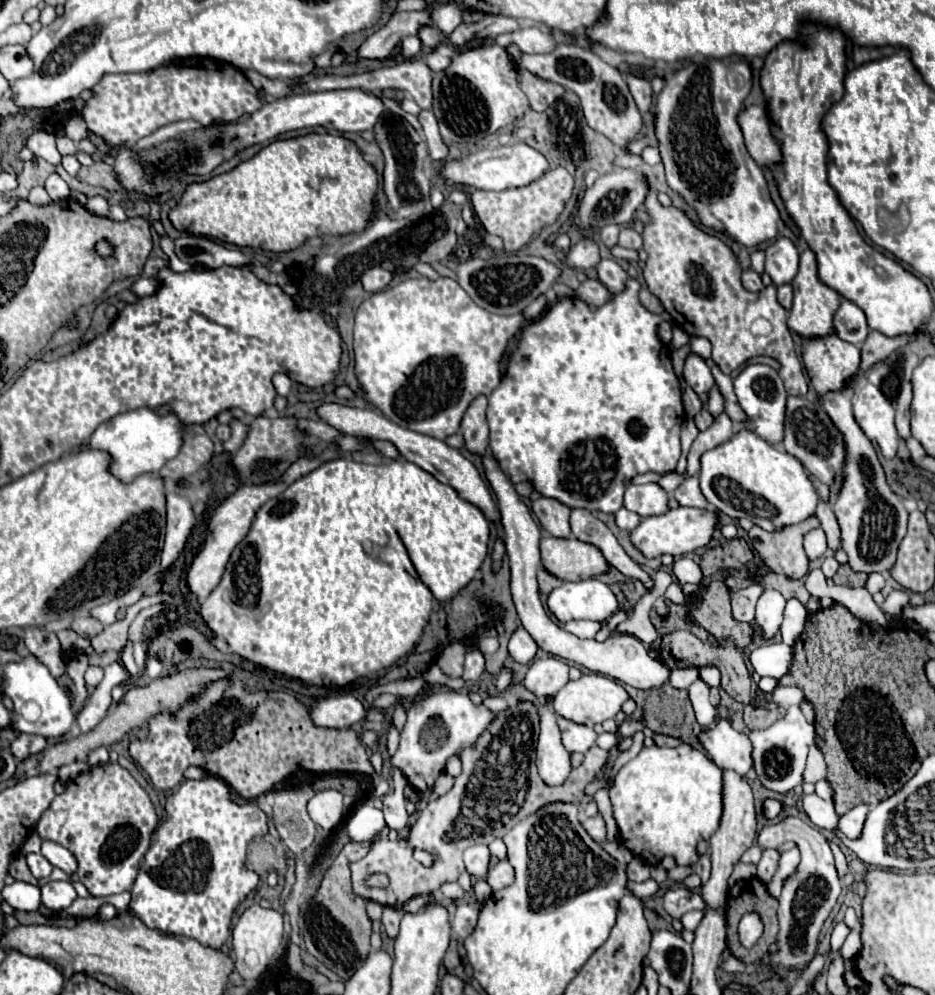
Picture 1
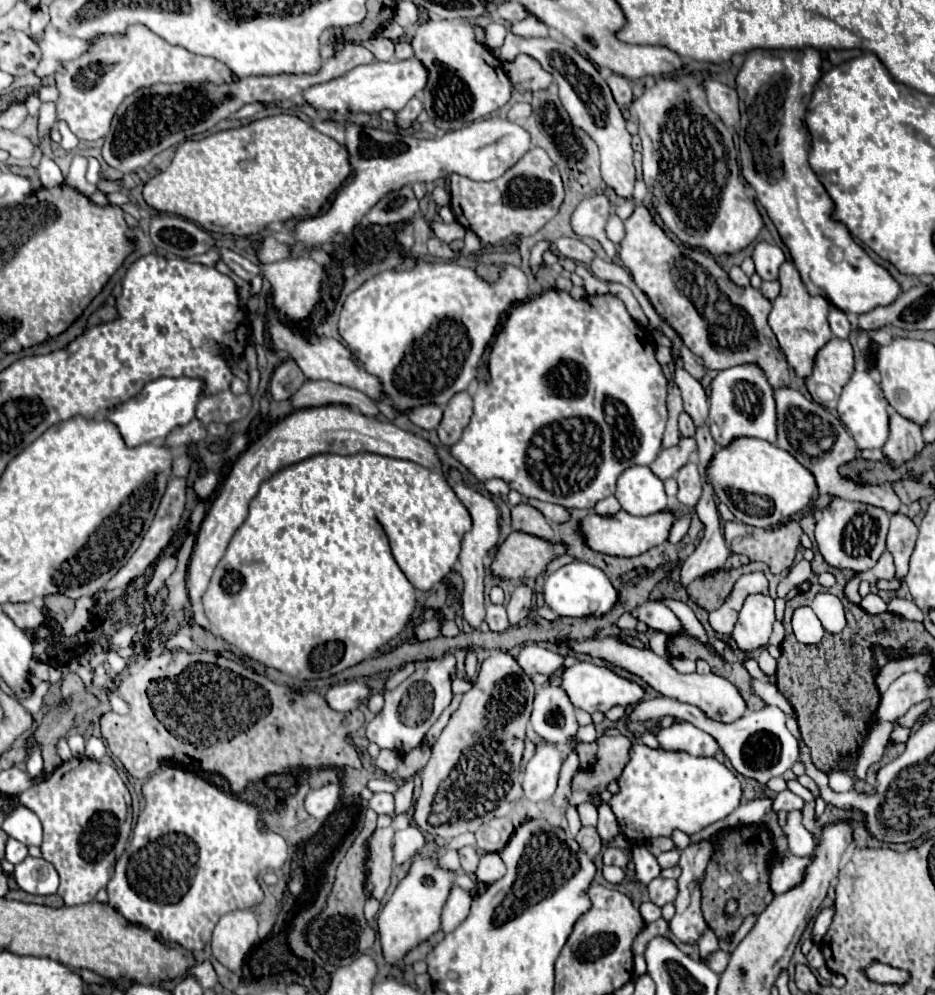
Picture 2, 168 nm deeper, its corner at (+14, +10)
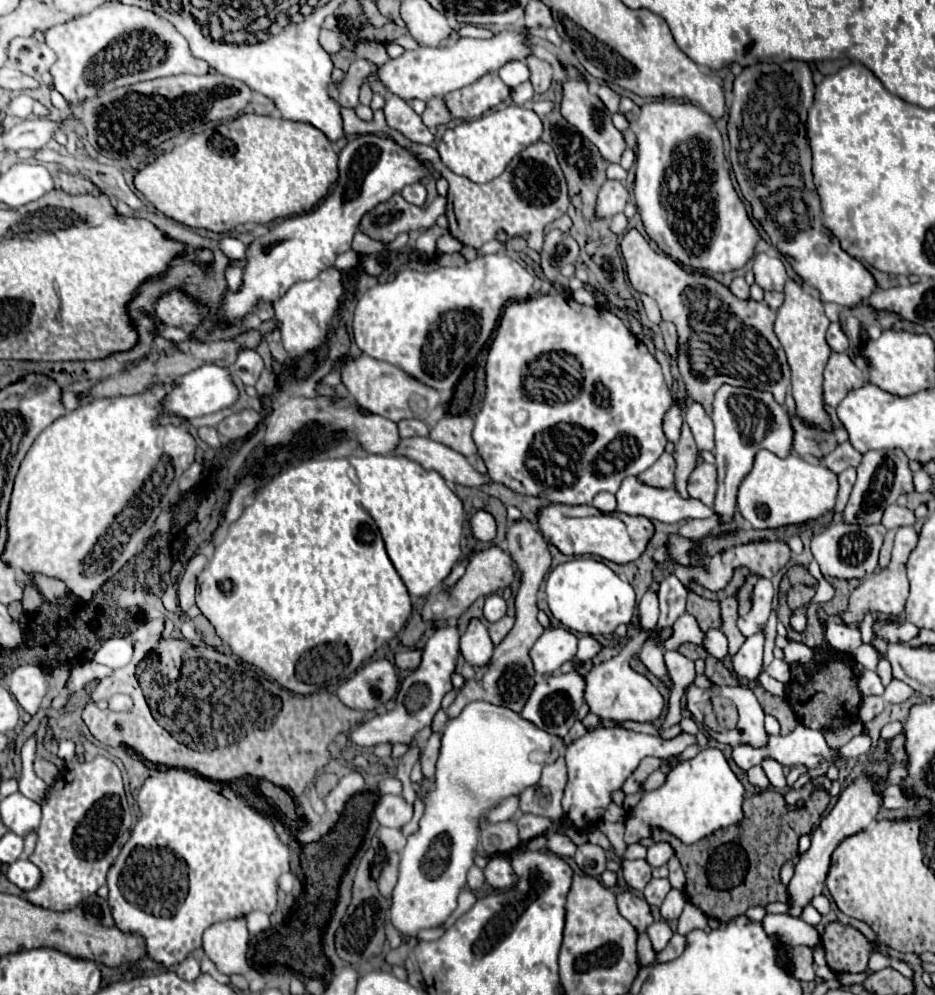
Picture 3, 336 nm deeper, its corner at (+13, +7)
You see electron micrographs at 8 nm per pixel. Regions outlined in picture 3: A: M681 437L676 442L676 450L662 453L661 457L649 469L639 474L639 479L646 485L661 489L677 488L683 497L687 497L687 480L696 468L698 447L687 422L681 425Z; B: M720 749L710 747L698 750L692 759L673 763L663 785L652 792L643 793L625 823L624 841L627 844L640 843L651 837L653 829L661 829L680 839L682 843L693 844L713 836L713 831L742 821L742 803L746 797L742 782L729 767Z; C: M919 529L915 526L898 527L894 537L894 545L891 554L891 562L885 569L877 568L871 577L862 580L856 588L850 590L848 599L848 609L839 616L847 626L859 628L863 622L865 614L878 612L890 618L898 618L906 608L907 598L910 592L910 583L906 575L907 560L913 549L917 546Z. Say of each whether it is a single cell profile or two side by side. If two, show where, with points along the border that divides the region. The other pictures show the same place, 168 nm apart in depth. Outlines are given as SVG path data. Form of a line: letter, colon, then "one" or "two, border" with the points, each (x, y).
A: two, border (674, 454), (673, 459), (676, 462), (673, 474), (674, 487)
B: one
C: one

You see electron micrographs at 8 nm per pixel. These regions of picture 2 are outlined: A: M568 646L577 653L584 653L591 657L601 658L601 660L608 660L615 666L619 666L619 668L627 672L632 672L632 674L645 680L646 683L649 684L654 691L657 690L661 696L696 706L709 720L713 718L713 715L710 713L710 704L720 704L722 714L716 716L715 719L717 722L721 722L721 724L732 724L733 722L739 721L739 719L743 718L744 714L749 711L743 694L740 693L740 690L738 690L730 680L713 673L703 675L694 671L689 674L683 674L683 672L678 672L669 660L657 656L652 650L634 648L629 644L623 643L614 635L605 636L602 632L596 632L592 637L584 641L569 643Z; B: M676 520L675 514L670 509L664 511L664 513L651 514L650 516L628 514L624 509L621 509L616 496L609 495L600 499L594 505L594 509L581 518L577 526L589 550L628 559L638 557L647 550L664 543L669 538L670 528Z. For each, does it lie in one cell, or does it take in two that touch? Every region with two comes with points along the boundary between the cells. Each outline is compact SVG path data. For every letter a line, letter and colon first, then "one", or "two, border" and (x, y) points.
A: one
B: two, border (621, 509), (608, 515), (601, 515), (592, 511)

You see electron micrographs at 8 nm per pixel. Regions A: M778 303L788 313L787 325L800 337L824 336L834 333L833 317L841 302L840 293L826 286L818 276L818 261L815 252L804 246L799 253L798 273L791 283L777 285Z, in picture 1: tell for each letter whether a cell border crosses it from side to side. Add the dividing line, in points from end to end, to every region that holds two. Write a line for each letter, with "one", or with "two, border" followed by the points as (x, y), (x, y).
A: two, border (791, 283), (792, 304), (788, 313)

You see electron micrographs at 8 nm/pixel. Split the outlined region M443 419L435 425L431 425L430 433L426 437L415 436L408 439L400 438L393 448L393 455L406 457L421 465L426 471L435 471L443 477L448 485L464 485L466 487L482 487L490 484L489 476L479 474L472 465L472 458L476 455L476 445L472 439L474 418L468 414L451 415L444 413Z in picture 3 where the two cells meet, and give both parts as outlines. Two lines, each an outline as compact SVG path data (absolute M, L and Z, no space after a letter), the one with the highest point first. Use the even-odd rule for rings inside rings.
M447 412L444 416L435 427L431 425L428 436L472 461L477 451L472 439L474 418L468 414L451 415Z
M429 436L400 438L391 453L415 461L426 471L439 473L451 486L458 484L480 488L490 484L489 476L479 474L468 457L438 441L433 441Z

